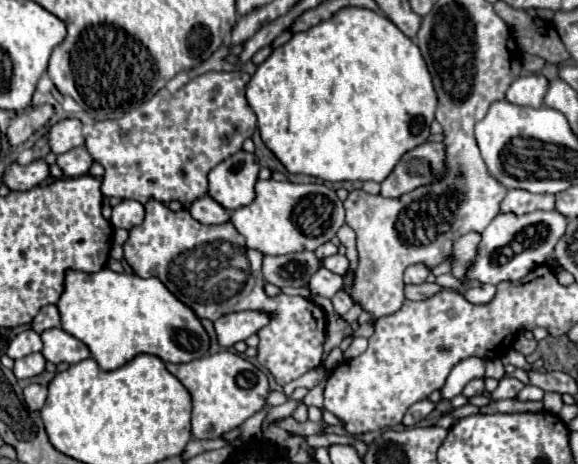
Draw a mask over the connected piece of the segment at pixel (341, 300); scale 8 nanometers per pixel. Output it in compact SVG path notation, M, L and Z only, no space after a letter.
M340 290L340 292L334 294L332 304L334 304L334 310L336 310L340 316L344 316L344 314L352 308L354 302L352 302L352 298L350 298L350 294L348 294L346 290Z

